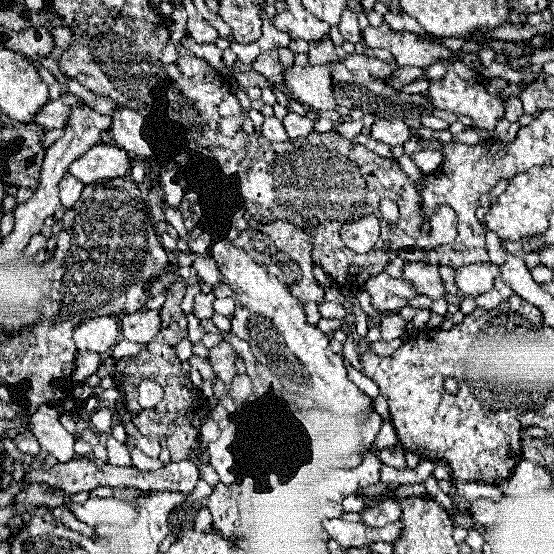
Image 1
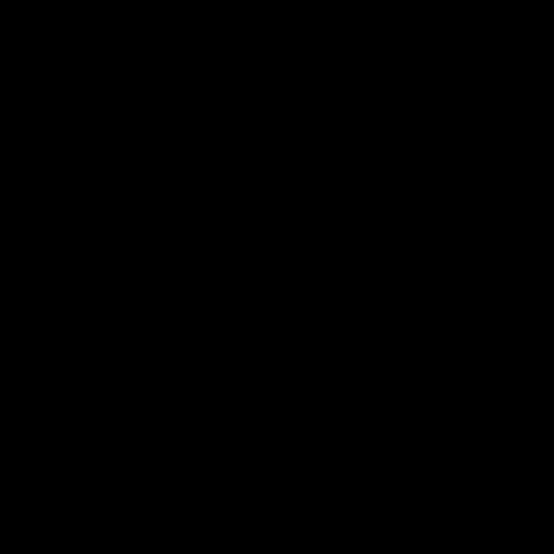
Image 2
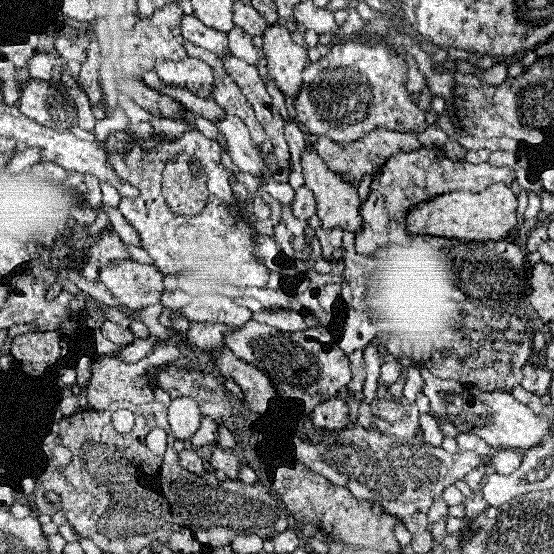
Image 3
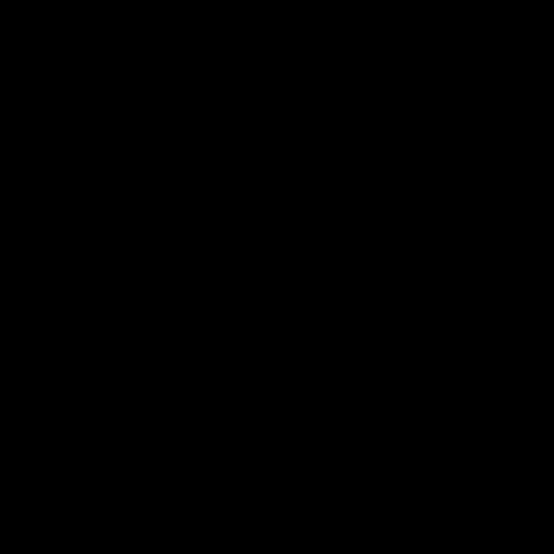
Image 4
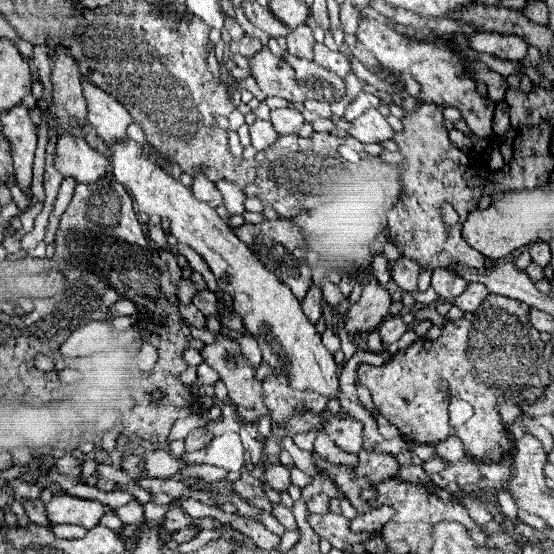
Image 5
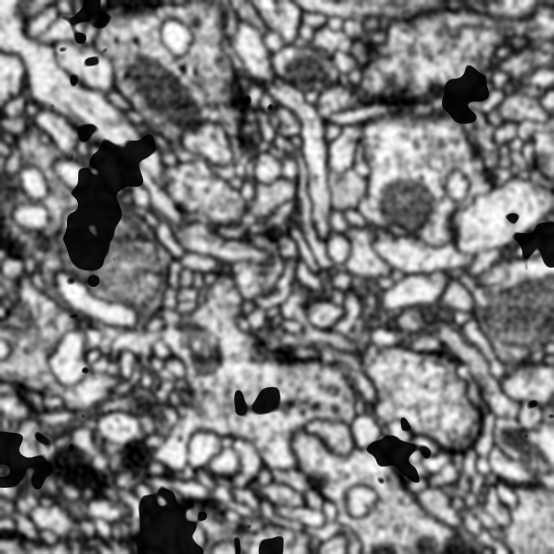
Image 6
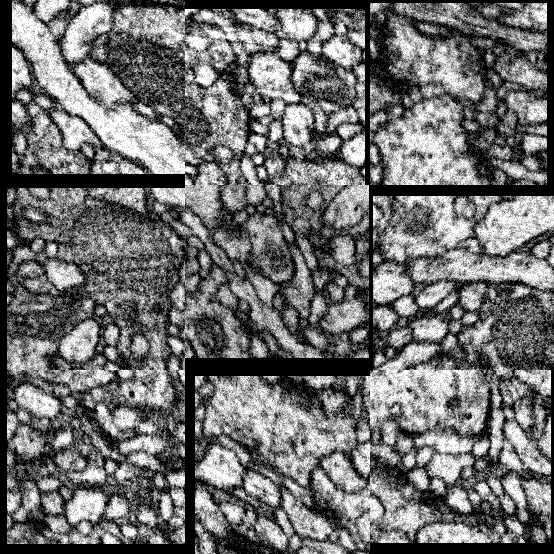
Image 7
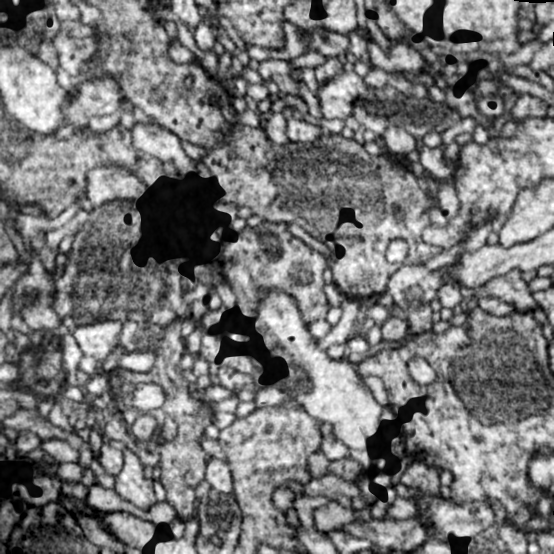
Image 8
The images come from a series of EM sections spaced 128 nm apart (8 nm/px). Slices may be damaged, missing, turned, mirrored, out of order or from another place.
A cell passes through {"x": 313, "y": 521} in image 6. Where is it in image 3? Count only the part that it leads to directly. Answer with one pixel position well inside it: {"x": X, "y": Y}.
{"x": 123, "y": 498}

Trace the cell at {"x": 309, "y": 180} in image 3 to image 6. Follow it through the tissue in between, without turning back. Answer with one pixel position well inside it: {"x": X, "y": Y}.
{"x": 410, "y": 255}

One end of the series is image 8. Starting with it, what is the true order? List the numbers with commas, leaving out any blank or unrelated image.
8, 1, 5, 7, 6, 3

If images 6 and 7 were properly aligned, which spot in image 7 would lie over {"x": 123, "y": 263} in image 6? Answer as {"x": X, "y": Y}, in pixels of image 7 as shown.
{"x": 130, "y": 253}

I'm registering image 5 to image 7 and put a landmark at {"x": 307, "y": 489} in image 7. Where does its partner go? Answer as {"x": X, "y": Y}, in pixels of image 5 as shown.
{"x": 300, "y": 462}

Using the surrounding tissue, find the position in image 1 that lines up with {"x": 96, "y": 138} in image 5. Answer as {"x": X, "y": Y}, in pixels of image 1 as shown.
{"x": 105, "y": 138}

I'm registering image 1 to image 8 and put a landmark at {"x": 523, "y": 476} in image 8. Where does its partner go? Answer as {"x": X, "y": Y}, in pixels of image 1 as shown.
{"x": 519, "y": 468}

